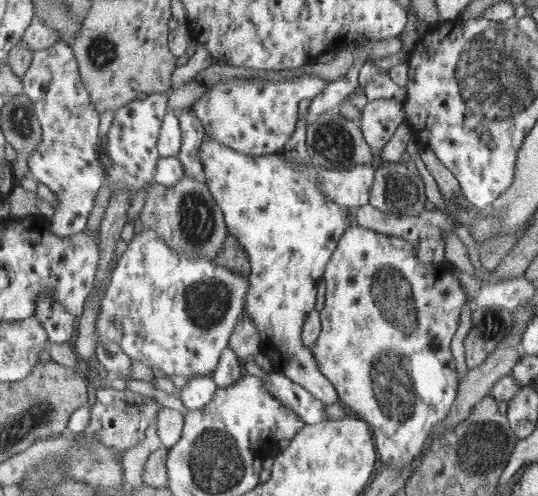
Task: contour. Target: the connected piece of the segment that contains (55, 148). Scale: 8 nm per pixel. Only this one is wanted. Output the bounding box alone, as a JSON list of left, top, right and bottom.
[22,42,105,237]

